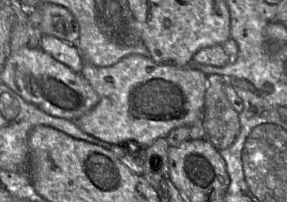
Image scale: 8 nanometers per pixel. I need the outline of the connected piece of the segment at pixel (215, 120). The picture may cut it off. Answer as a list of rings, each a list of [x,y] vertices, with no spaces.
[[[207,75],[207,88],[201,118],[205,140],[218,151],[230,147],[240,130],[238,113],[228,103],[223,92],[223,85],[222,76]]]

